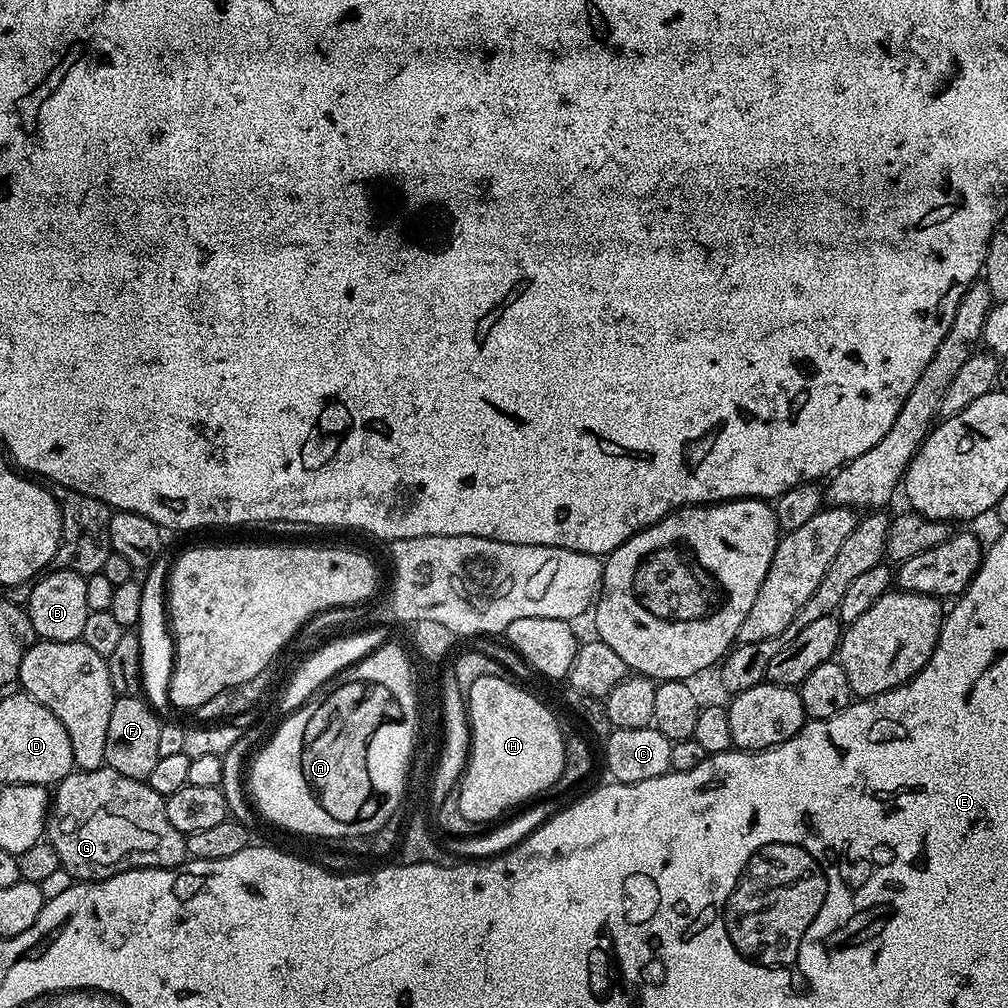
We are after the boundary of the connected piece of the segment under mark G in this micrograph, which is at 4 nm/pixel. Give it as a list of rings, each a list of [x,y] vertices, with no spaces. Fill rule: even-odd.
[[[107,766],[94,770],[93,772],[82,772],[73,770],[65,780],[61,780],[54,788],[54,799],[50,804],[50,812],[55,819],[50,824],[50,843],[54,850],[58,850],[60,867],[65,868],[72,875],[73,881],[91,882],[93,880],[105,880],[108,876],[113,876],[119,872],[129,872],[135,868],[174,868],[179,869],[183,860],[188,856],[188,845],[184,833],[174,830],[170,826],[170,818],[166,818],[166,806],[164,805],[165,797],[160,796],[147,782],[135,780],[126,774],[118,774],[118,770]]]

